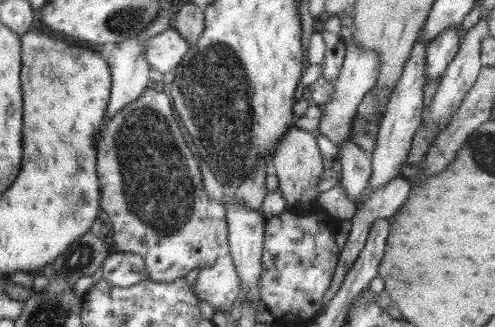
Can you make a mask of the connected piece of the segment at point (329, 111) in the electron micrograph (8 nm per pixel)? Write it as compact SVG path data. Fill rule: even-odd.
M353 44L347 46L338 78L332 85L334 89L333 95L324 107L320 108L320 122L316 131L325 135L335 145L339 145L347 140L355 110L358 109L359 102L365 97L365 93L376 84L379 74L380 61L375 51L365 51L365 49L359 49L359 47L355 47Z

